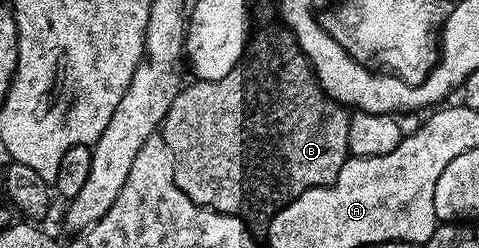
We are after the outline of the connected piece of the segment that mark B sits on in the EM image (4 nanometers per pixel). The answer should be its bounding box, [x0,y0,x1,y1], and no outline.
[161,23,351,230]

